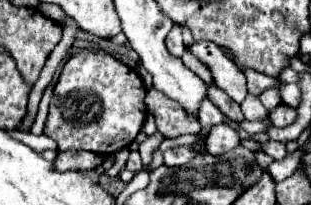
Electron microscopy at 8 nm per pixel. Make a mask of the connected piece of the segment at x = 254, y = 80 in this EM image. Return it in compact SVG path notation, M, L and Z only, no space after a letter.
M253 69L242 70L247 80L248 93L257 95L261 94L267 88L277 85L277 78L267 76Z

